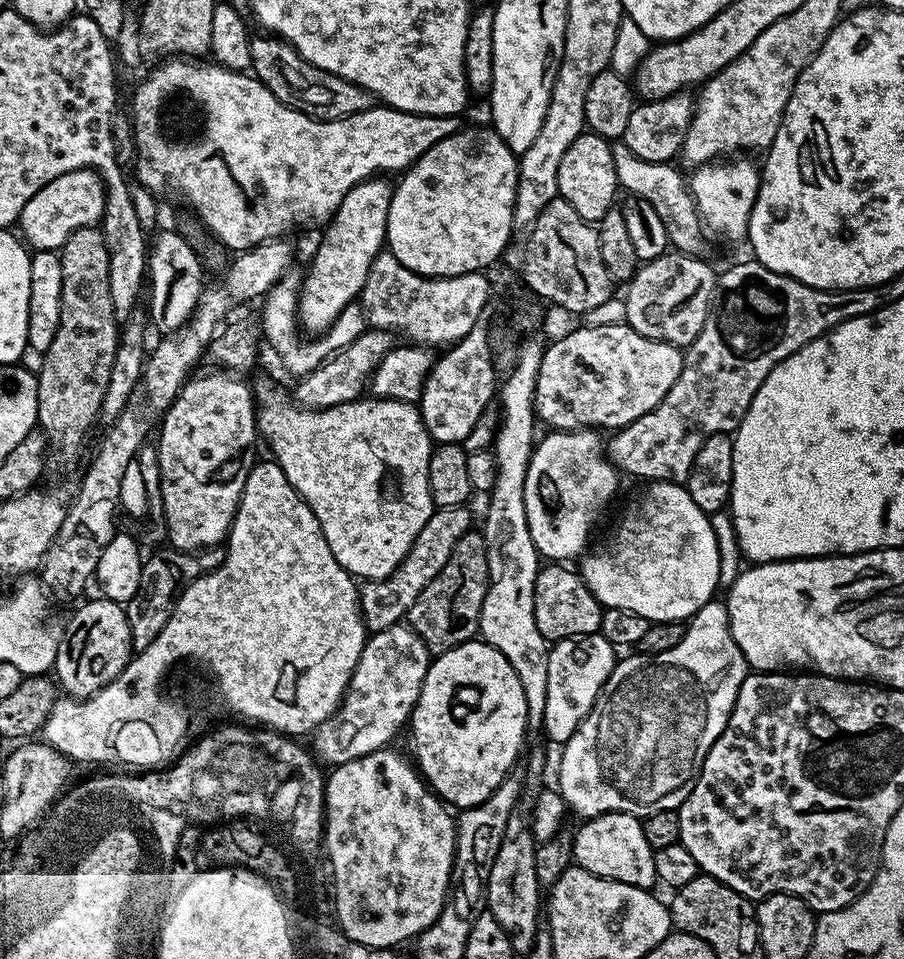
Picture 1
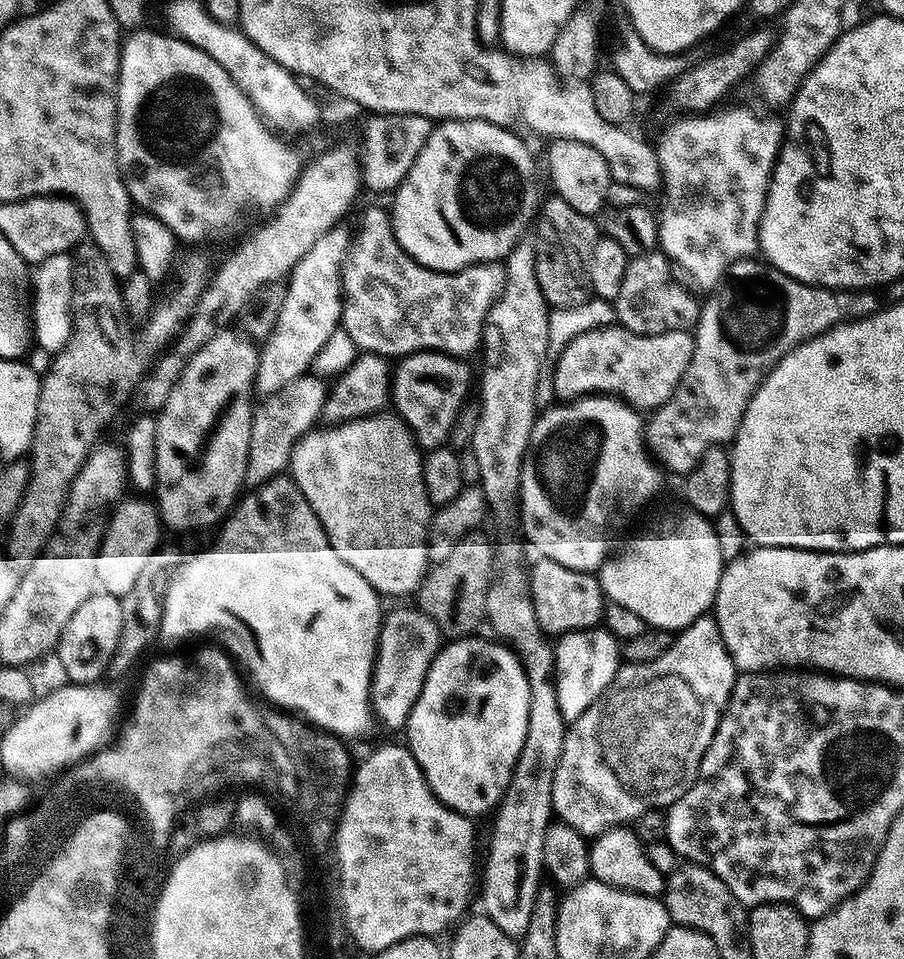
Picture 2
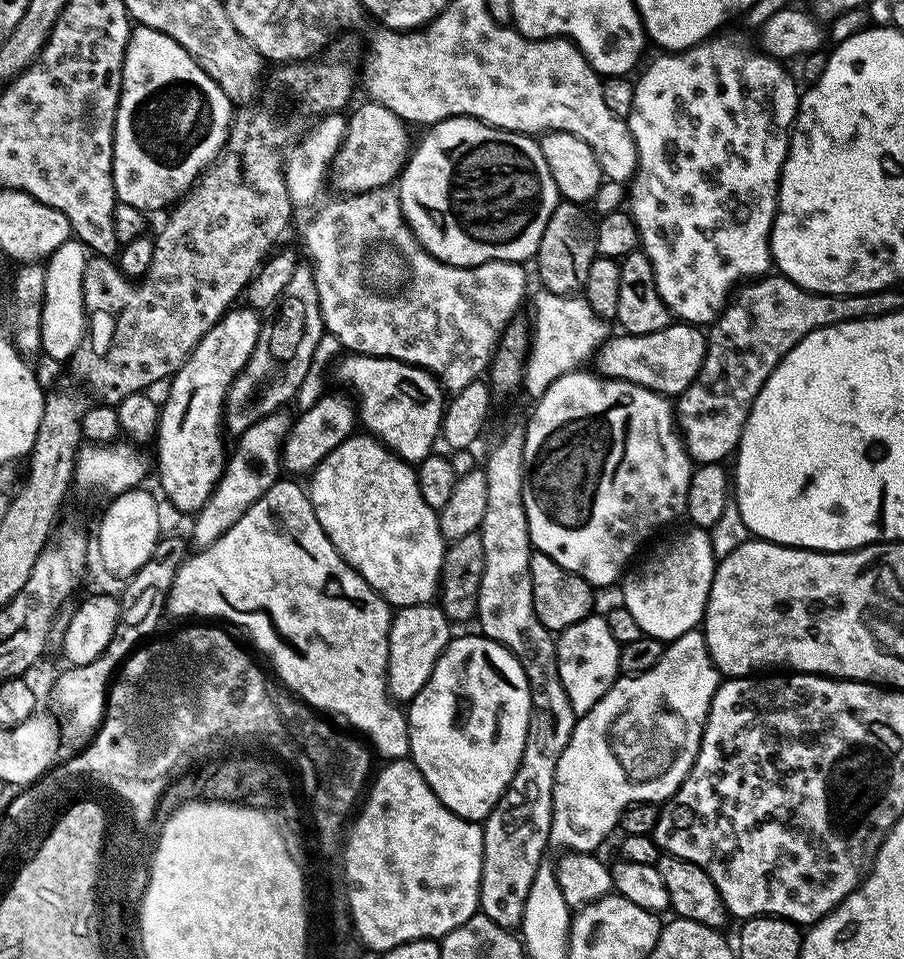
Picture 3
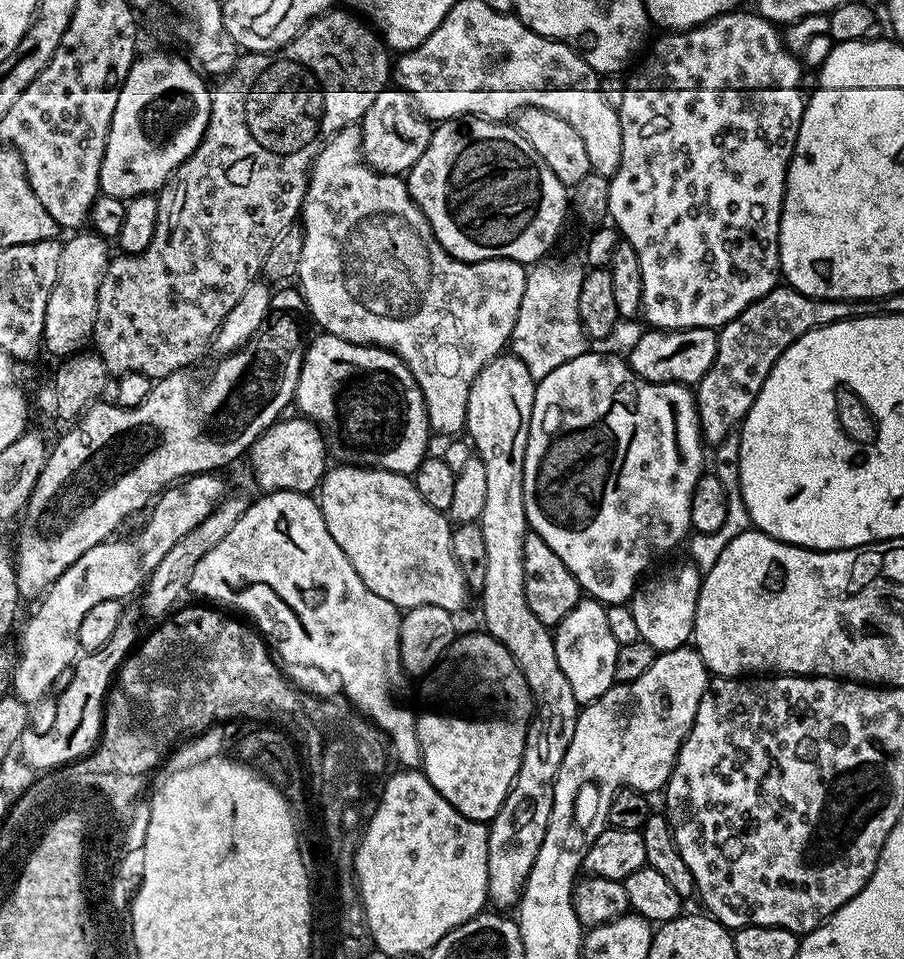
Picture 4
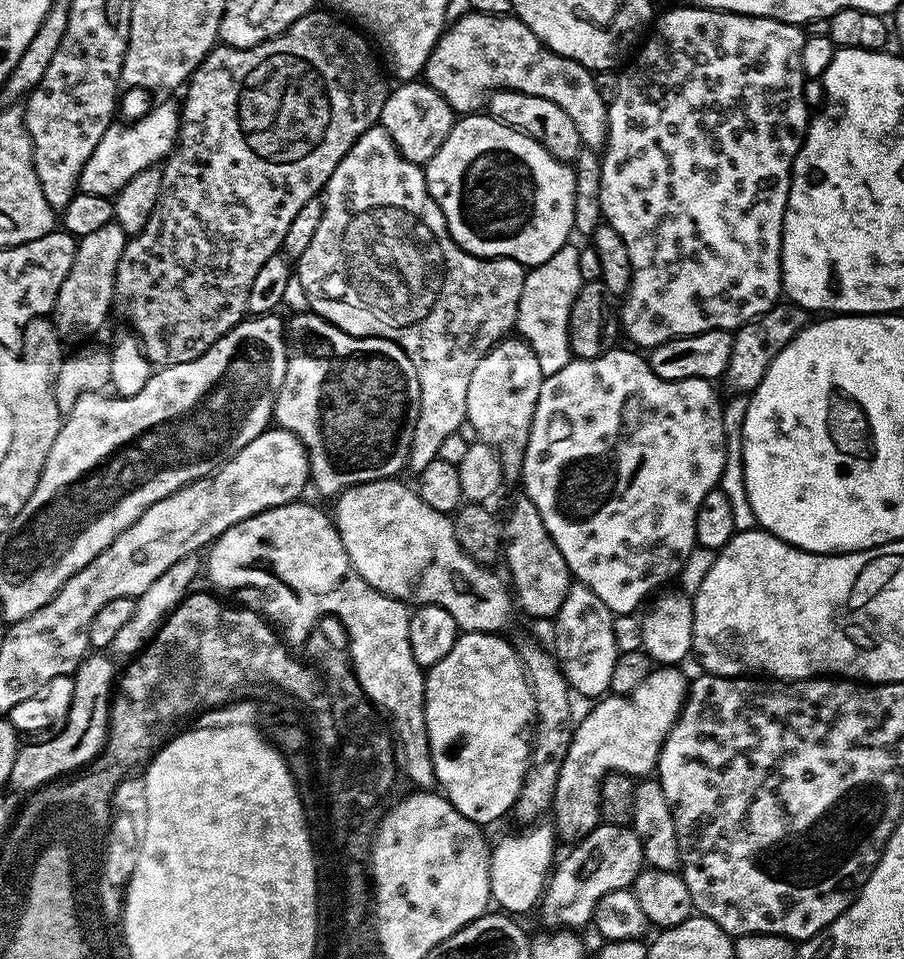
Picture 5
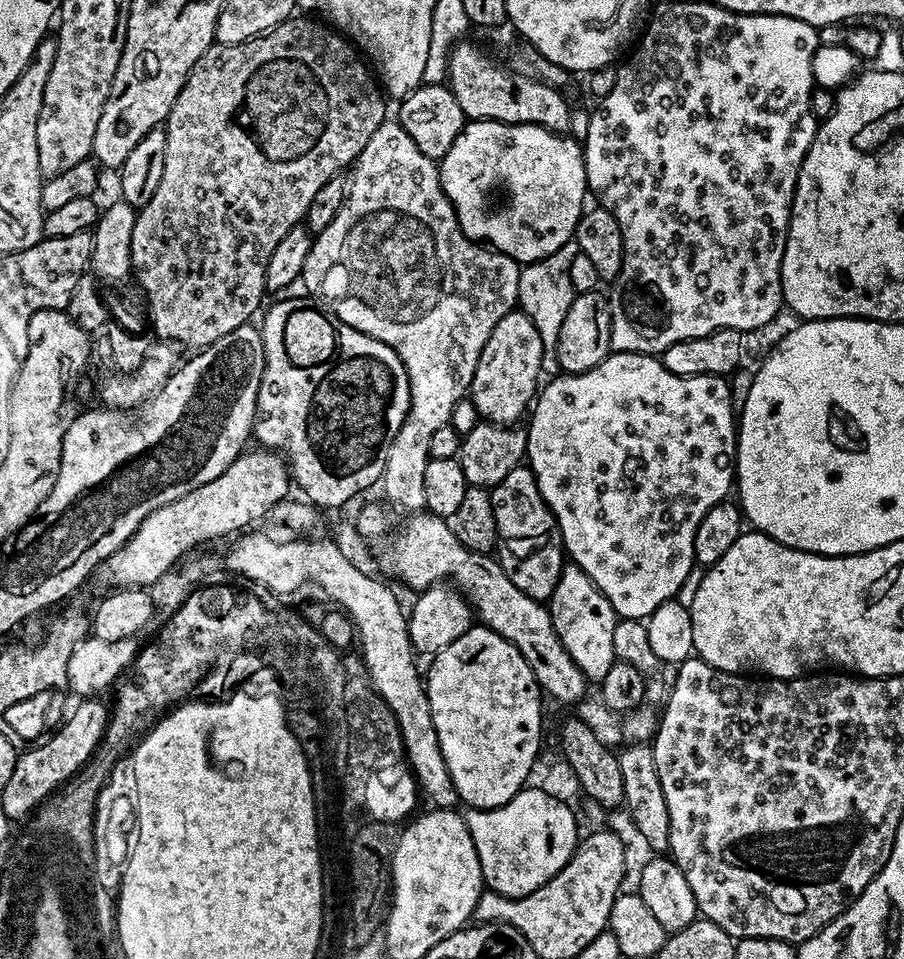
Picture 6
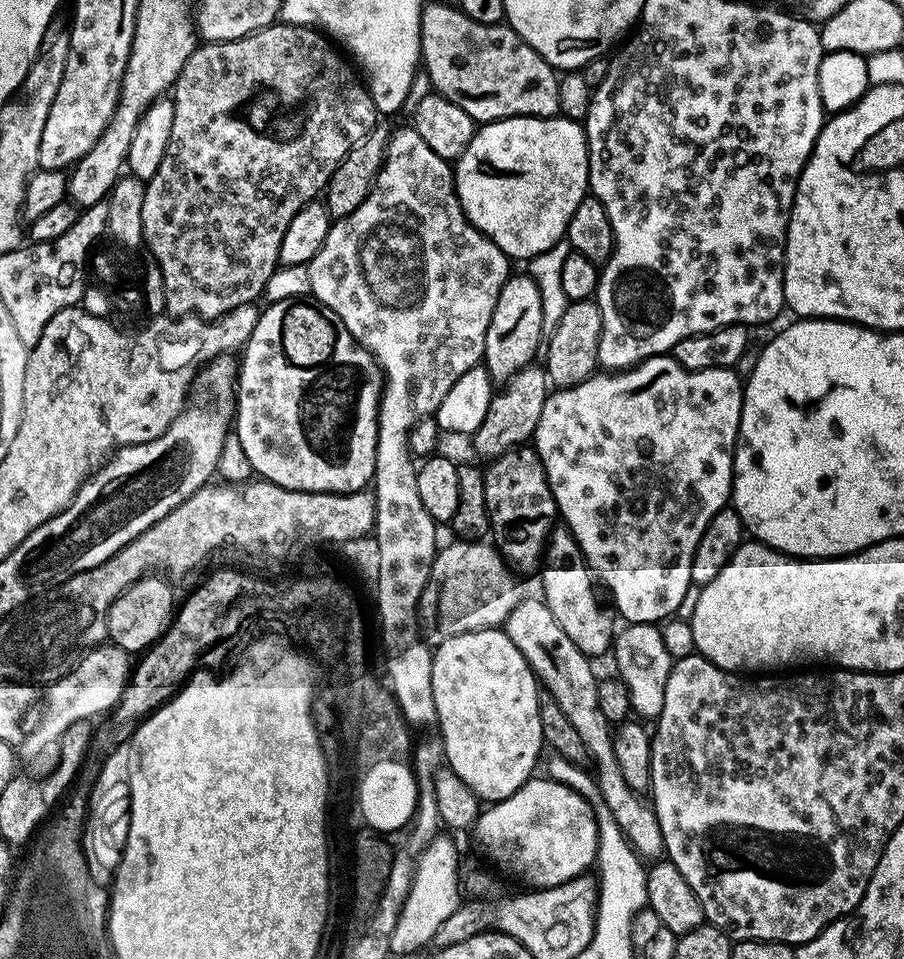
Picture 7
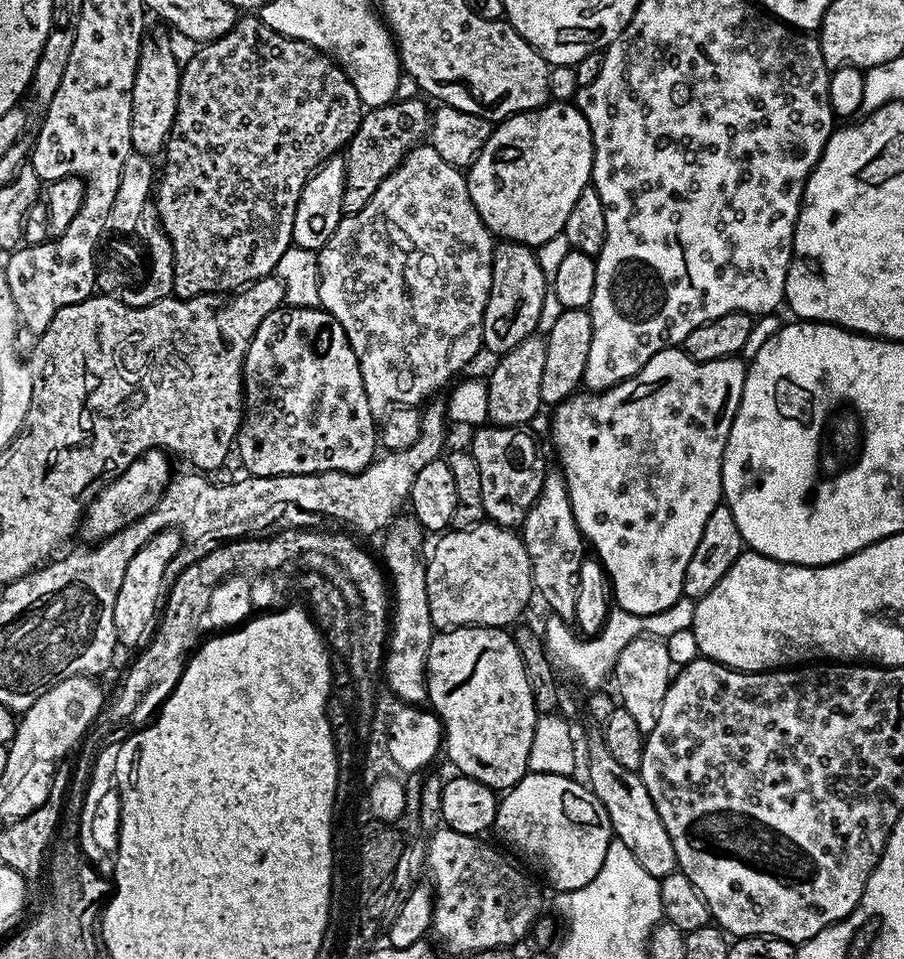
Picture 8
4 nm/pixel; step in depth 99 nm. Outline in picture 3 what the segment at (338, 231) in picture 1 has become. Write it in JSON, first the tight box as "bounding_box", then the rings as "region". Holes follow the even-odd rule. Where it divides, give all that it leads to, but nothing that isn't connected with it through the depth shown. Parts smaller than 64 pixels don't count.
{"bounding_box":[224,267,326,438],"region":[[[296,267],[274,315],[269,324],[267,321],[261,327],[254,354],[250,354],[246,366],[236,375],[224,399],[224,427],[236,438],[254,426],[254,422],[266,418],[266,414],[279,412],[287,405],[284,403],[303,386],[312,368],[316,347],[320,339],[325,339],[326,329],[311,267]]]}

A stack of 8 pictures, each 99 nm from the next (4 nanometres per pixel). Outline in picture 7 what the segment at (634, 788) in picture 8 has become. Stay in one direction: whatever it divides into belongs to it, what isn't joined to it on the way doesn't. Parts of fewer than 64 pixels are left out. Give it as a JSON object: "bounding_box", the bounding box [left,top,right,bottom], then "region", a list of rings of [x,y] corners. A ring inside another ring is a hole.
{"bounding_box":[502,599,665,862],"region":[[[521,599],[520,604],[505,618],[502,630],[518,646],[522,658],[532,667],[532,673],[542,685],[543,691],[549,692],[558,702],[562,714],[578,730],[582,742],[588,751],[588,760],[596,763],[594,775],[596,785],[600,788],[606,806],[610,806],[610,814],[614,814],[614,822],[624,831],[624,837],[632,844],[645,861],[652,862],[665,855],[662,830],[658,826],[656,812],[651,803],[641,793],[635,792],[622,778],[622,769],[618,767],[618,758],[614,758],[614,742],[612,741],[613,725],[609,724],[606,714],[598,707],[598,675],[592,669],[593,661],[563,632],[562,626],[554,622],[554,614],[544,605],[543,599]]]}

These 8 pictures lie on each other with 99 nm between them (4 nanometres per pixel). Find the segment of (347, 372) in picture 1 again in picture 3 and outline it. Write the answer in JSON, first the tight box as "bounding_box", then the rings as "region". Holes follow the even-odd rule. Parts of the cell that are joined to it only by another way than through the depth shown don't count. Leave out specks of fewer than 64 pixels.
{"bounding_box":[192,410,293,549],"region":[[[288,410],[271,412],[266,414],[266,418],[254,422],[254,426],[246,429],[235,441],[236,449],[233,452],[231,449],[227,457],[222,478],[216,483],[216,488],[210,494],[208,501],[202,505],[199,512],[195,513],[193,520],[196,521],[192,524],[192,540],[196,543],[197,549],[208,548],[215,540],[222,538],[222,534],[226,534],[226,530],[230,530],[230,526],[234,526],[234,522],[238,522],[238,518],[242,518],[242,514],[246,514],[246,510],[250,510],[250,506],[254,506],[254,502],[258,502],[258,498],[262,498],[262,494],[266,494],[266,490],[270,490],[270,486],[274,486],[277,480],[281,479],[280,450],[284,439],[288,437],[288,432],[292,429],[293,419],[293,413],[288,413]]]}

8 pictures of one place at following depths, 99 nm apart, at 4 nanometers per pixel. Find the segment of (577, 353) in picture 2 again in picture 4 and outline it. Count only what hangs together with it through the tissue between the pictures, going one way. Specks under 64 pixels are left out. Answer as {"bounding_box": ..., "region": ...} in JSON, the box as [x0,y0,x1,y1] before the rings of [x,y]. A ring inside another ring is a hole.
{"bounding_box":[626,328,716,386],"region":[[[678,328],[675,330],[647,330],[632,344],[626,359],[641,380],[655,384],[695,386],[710,370],[716,357],[715,328]]]}

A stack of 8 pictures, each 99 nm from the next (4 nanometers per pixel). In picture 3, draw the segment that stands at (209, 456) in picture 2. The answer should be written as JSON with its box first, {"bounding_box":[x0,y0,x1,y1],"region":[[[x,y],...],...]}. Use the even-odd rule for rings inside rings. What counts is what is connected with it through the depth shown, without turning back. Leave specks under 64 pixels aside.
{"bounding_box":[154,306,262,512],"region":[[[236,306],[225,312],[167,385],[168,397],[162,400],[159,428],[154,437],[154,472],[160,475],[165,498],[180,512],[199,512],[222,478],[226,463],[224,399],[250,354],[254,354],[262,327],[260,316],[257,309],[247,306]]]}

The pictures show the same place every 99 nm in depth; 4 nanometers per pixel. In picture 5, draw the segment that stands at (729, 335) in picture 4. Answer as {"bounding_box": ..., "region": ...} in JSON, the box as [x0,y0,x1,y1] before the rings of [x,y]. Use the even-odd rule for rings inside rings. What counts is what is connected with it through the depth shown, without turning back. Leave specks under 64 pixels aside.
{"bounding_box":[723,302,809,394],"region":[[[791,302],[777,303],[766,314],[754,318],[749,324],[743,324],[735,329],[732,338],[732,353],[728,369],[723,374],[723,379],[736,394],[751,394],[762,382],[770,362],[778,358],[778,354],[798,335],[799,332],[809,323],[809,313]]]}

